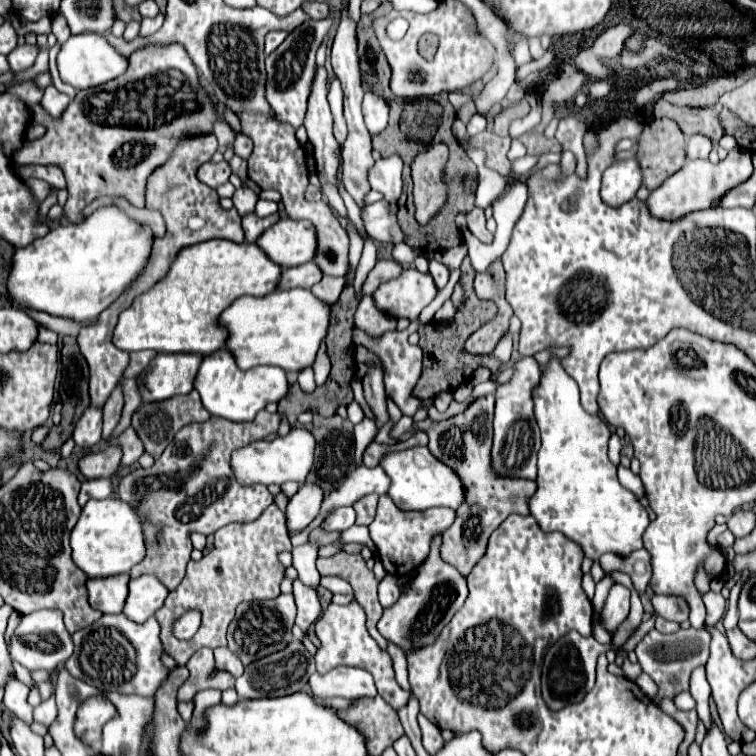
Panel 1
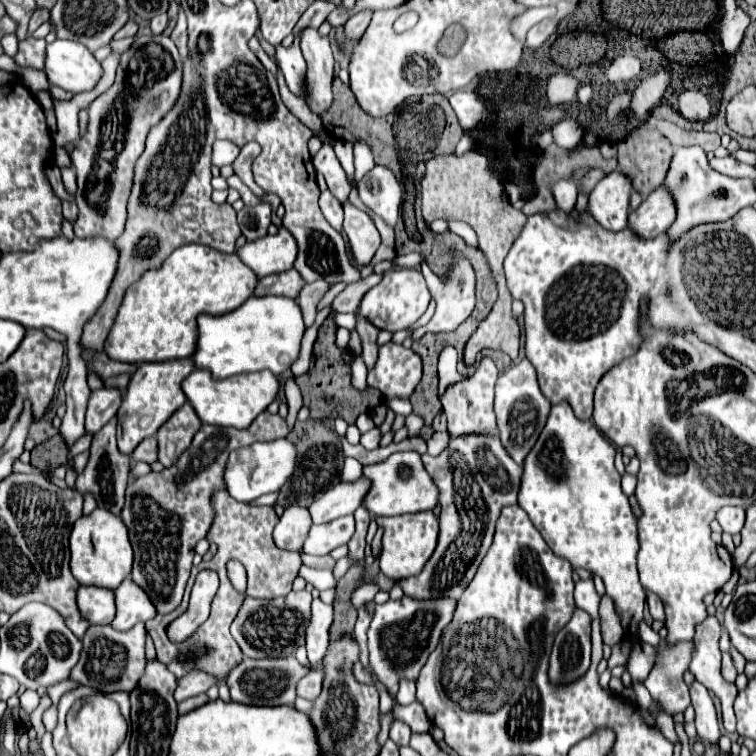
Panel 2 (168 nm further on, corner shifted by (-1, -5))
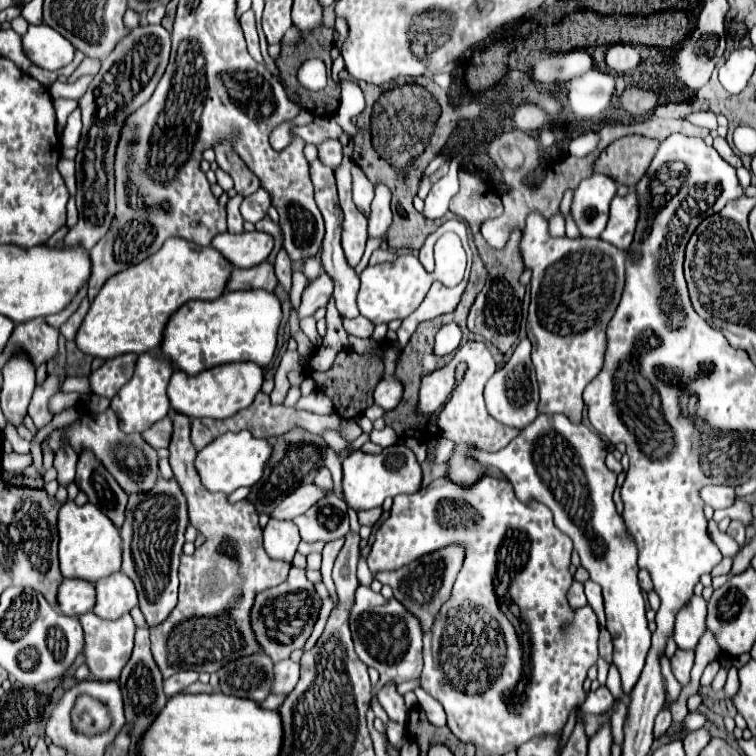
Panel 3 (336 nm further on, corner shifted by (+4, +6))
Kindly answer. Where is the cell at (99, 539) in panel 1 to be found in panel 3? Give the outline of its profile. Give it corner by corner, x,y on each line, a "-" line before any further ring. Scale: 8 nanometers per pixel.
75,482
67,486
67,502
59,508
57,530
59,530
59,568
63,578
81,578
95,582
99,578
111,576
121,568
121,536
113,522
95,508
93,504
77,506
74,500
80,491

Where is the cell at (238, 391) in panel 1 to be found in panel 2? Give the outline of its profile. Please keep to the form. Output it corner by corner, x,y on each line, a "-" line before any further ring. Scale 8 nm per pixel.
194,369
182,383
186,399
192,403
196,415
202,423
222,425
222,427
248,427
278,395
280,381
272,371
258,373
242,373
236,377
214,379
206,369

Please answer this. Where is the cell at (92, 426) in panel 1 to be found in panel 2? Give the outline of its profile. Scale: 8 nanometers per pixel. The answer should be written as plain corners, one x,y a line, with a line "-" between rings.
116,389
94,391
86,411
86,433
92,433
92,435
98,433
98,429
104,427
104,423
108,423
116,415
120,403
122,399

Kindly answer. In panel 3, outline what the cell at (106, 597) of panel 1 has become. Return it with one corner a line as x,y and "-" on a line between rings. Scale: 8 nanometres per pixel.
63,580
57,590
57,610
65,616
81,616
93,608
95,586
85,580

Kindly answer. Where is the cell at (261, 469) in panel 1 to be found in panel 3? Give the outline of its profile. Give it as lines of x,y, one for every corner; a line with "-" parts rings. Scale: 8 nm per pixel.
247,430
237,434
227,432
197,452
195,468
201,478
201,484
209,492
231,494
241,486
253,486
263,476
263,468
269,456
271,456
271,446
267,440
257,440

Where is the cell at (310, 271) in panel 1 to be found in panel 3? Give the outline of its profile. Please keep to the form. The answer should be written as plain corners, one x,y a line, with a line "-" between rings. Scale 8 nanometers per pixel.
261,262
253,268
239,270
235,268
227,280
225,292
233,290
275,290
277,276
273,272
273,266
269,262

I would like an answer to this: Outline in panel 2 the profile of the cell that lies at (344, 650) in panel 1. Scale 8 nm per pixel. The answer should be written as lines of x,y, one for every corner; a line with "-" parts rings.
410,703
410,705
394,705
392,709
394,719
406,723
414,733
426,733
430,731
430,721
426,717
426,711
420,703

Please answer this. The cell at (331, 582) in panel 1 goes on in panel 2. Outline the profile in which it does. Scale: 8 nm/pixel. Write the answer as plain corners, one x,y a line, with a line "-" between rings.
300,567
300,577
304,577
308,583
312,583
318,591
324,589
334,589
336,587
336,579
332,575
332,571
328,569
310,569
310,567

